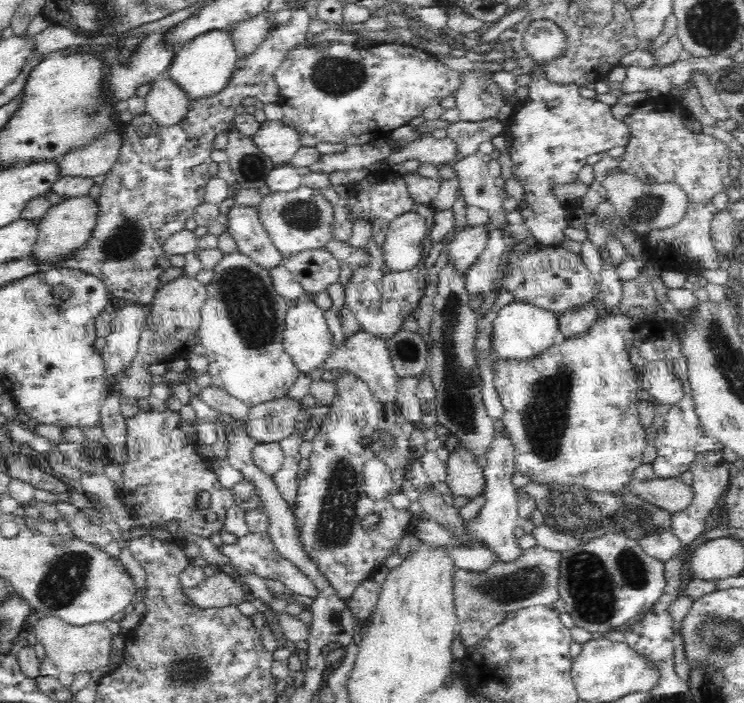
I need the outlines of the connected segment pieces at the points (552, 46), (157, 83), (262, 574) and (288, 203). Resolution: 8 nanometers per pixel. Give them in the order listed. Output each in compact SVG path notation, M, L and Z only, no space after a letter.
M548 21L534 22L524 34L525 49L528 54L538 59L553 58L564 42L561 30Z
M164 75L151 83L150 92L144 96L145 113L164 126L183 119L191 100L188 91L180 87L180 83L171 75Z
M250 533L244 538L238 539L236 544L222 544L219 550L226 555L230 564L239 568L243 574L256 574L261 579L278 580L282 582L286 589L294 594L301 594L302 596L309 596L314 598L316 596L316 588L314 584L302 573L300 568L287 559L282 557L275 549L274 544L269 536L258 537Z
M301 186L298 190L285 193L269 193L263 195L259 204L258 219L269 235L272 243L284 257L296 254L302 250L323 248L333 236L333 210L332 205L318 189Z

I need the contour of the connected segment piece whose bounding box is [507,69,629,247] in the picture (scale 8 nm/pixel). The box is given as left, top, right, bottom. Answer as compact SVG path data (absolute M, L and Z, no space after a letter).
M536 69L530 74L528 102L524 106L520 106L518 112L507 121L512 136L510 138L512 176L524 188L524 198L518 203L517 210L523 216L523 223L528 228L530 237L534 237L542 247L546 245L561 246L562 241L566 239L564 230L569 227L568 212L570 210L573 212L574 204L562 204L558 200L558 196L554 194L554 188L579 182L580 169L586 165L588 156L606 153L607 150L614 147L625 147L629 138L629 130L624 121L620 121L612 115L610 104L599 99L582 98L579 92L582 86L553 84L541 76L541 72L536 72Z

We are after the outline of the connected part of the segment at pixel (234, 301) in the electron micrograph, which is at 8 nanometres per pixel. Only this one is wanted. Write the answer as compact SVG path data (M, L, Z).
M240 252L225 255L212 270L214 276L211 283L206 284L207 296L201 308L199 326L200 343L206 348L205 356L209 363L207 373L210 374L211 381L230 396L243 400L249 407L284 397L296 376L301 373L281 344L288 300L276 294L271 274L257 267L250 257Z

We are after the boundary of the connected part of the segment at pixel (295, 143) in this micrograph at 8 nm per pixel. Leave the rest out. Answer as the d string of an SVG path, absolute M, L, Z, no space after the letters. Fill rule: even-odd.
M267 120L252 139L256 146L271 158L274 169L296 168L293 166L293 156L302 147L297 126L292 126L284 120Z

